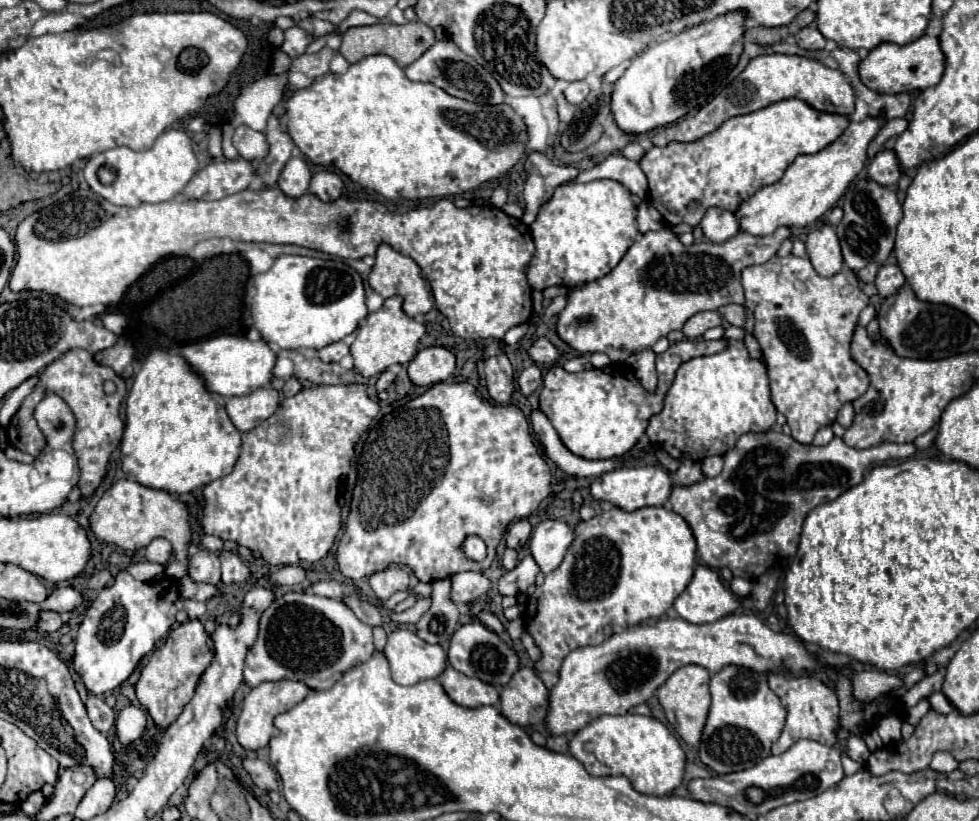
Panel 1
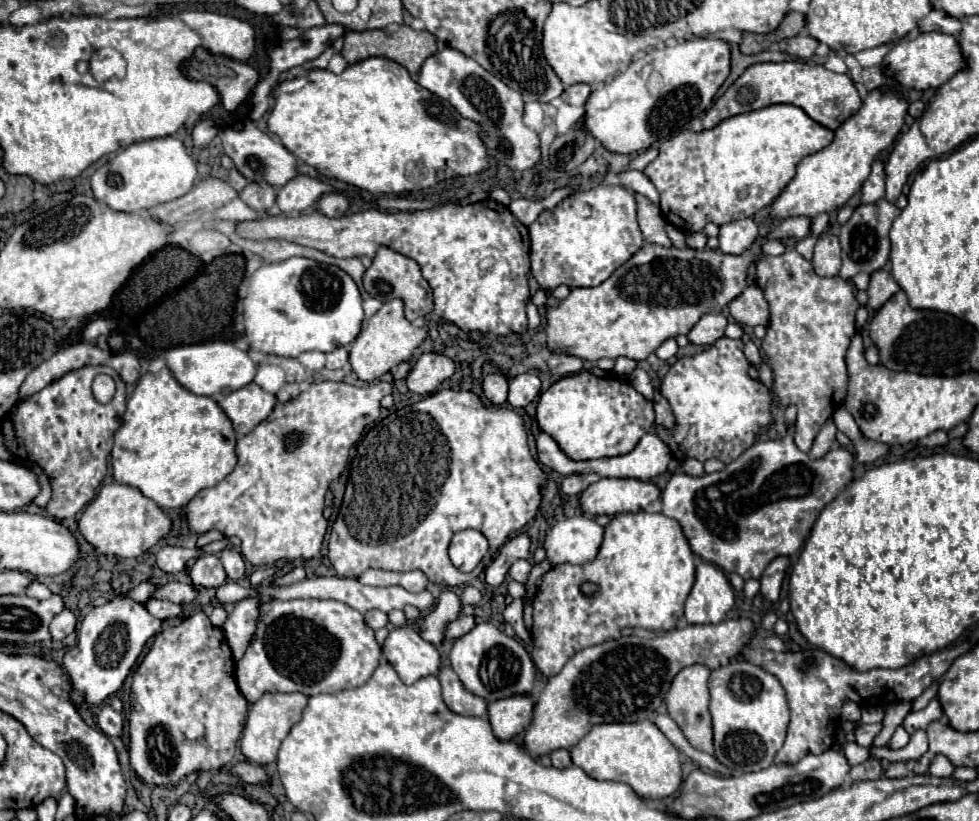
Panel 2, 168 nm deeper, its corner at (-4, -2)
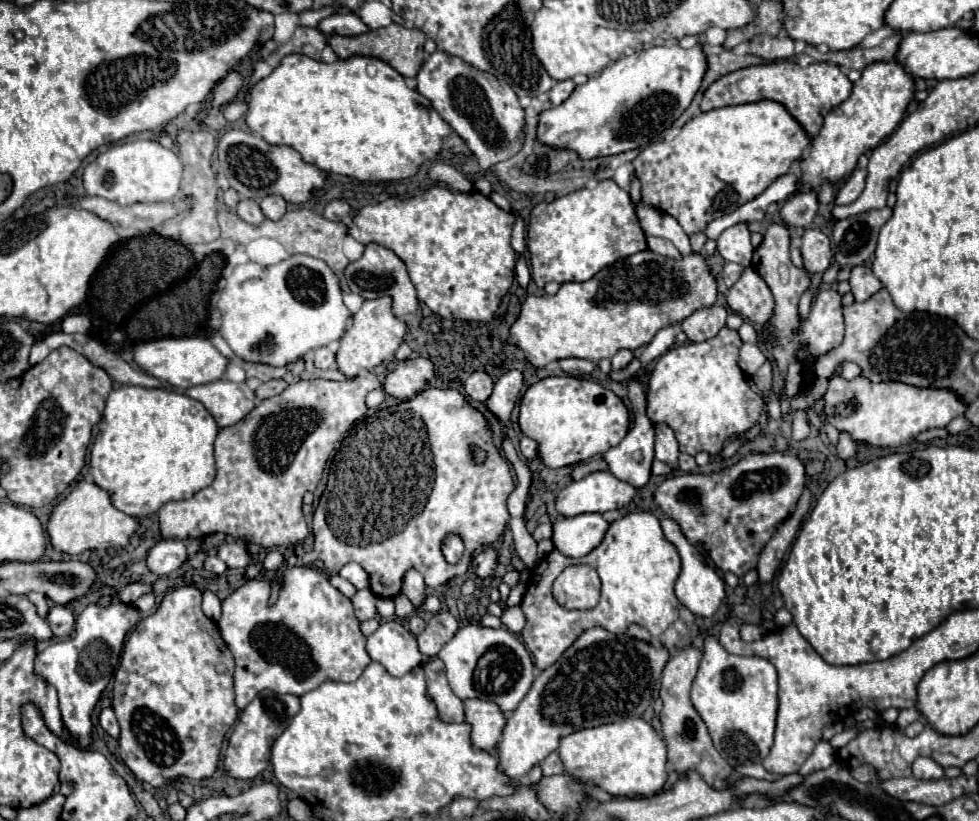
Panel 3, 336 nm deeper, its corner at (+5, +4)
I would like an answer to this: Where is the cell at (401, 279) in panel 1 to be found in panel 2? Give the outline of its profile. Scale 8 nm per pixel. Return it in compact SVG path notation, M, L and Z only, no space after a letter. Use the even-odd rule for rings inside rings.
M388 246L378 248L378 252L372 260L372 266L364 274L364 290L380 302L390 302L394 298L402 298L408 320L414 320L418 316L426 316L434 310L432 292L430 292L430 286L428 286L428 282L424 280L422 272L420 272L420 266L412 258L392 250Z

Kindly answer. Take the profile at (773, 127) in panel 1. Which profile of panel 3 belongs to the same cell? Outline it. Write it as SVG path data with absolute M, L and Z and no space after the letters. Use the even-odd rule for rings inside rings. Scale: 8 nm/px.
M771 100L701 112L671 142L655 142L633 160L635 174L641 182L641 202L673 216L689 236L705 232L711 220L731 214L741 204L757 198L775 178L787 174L789 166L801 158L807 146L809 138L797 120L785 106Z

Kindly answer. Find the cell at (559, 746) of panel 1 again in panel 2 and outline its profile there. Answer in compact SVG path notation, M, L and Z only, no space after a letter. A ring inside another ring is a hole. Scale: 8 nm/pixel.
M564 748L554 750L554 752L550 754L550 758L552 758L552 764L554 764L556 768L566 768L566 766L572 766L570 752L568 752L568 750L564 750Z

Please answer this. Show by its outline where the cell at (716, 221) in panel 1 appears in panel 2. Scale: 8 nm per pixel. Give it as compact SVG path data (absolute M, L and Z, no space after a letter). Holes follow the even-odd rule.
M744 218L734 224L722 224L718 232L720 250L724 254L742 254L756 238L758 238L758 228L752 218Z

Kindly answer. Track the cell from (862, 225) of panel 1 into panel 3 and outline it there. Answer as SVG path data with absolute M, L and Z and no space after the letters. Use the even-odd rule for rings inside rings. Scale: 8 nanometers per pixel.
M881 208L837 220L833 226L833 240L837 246L835 264L823 274L821 280L825 284L831 284L835 282L841 266L859 266L869 262L877 244L877 234L889 218L891 208Z

